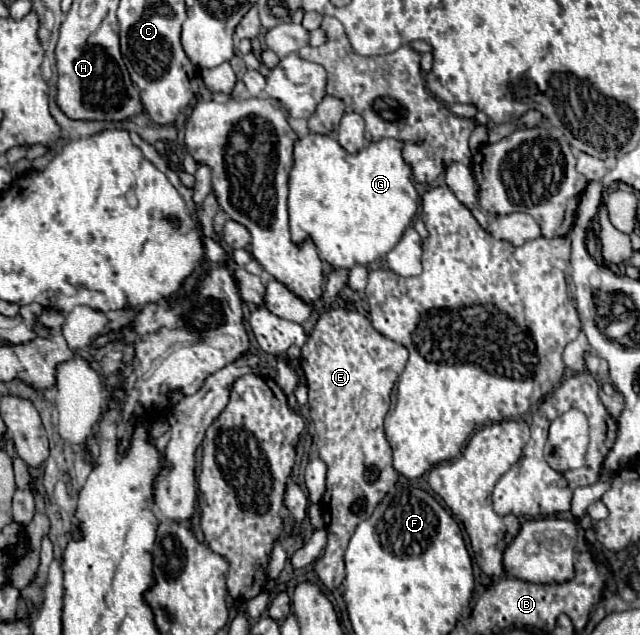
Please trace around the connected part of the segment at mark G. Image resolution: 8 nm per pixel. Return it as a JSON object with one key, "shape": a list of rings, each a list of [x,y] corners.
{"shape":[[[298,135],[288,181],[292,241],[296,245],[314,241],[320,259],[344,271],[384,257],[418,209],[418,193],[410,179],[410,167],[402,163],[400,147],[396,139],[382,139],[350,155],[328,135]]]}

